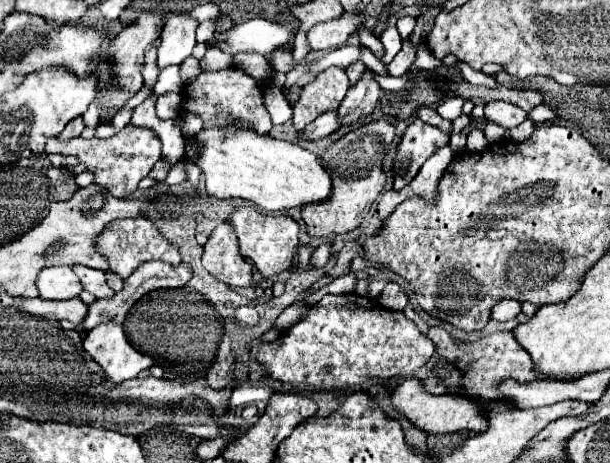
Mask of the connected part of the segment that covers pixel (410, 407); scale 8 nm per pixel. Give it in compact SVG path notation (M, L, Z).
M408 378L397 386L392 393L392 403L413 425L427 433L451 433L461 429L483 433L488 429L487 415L478 403L453 393L439 396L429 394L418 378Z

